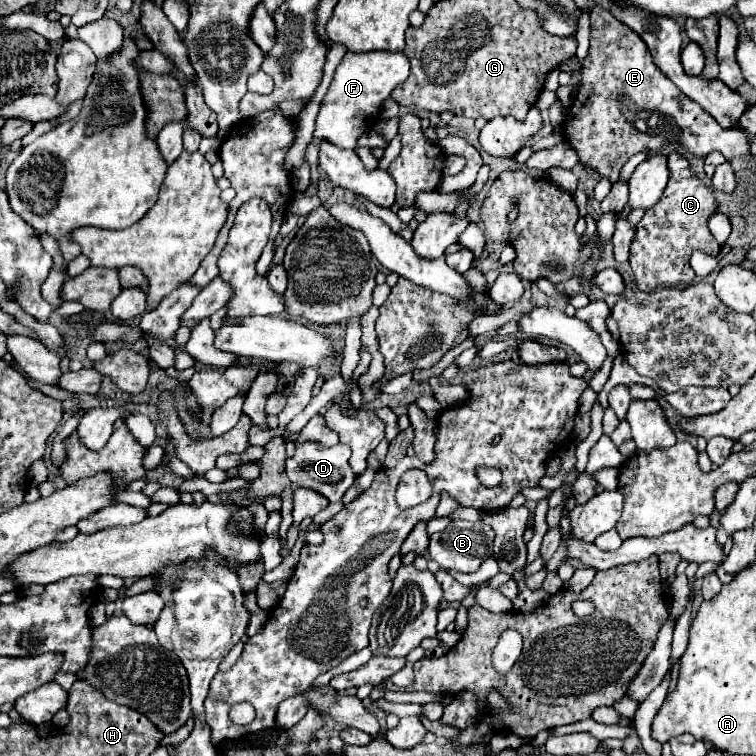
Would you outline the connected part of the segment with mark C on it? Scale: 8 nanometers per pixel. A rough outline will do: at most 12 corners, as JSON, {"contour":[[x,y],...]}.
{"contour":[[669,154],[669,184],[637,224],[629,264],[643,292],[691,284],[717,256],[719,202]]}

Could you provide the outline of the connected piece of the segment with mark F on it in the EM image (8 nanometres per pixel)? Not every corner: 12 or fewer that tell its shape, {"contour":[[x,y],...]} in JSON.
{"contour":[[347,52],[307,146],[353,150],[409,76],[403,52]]}

